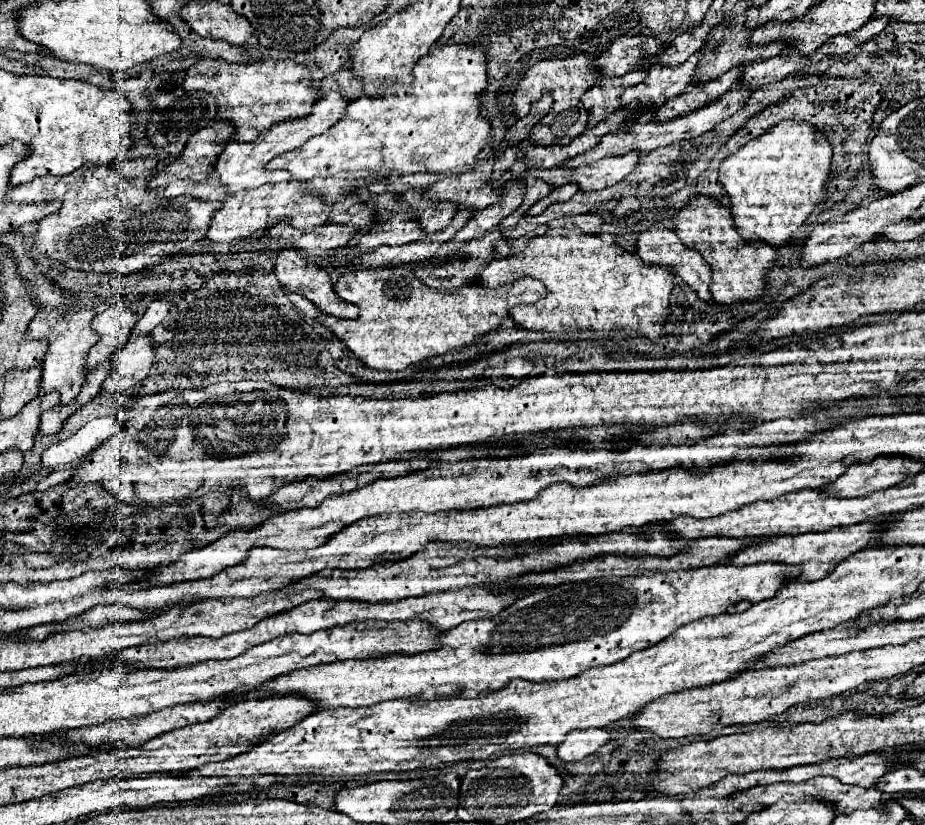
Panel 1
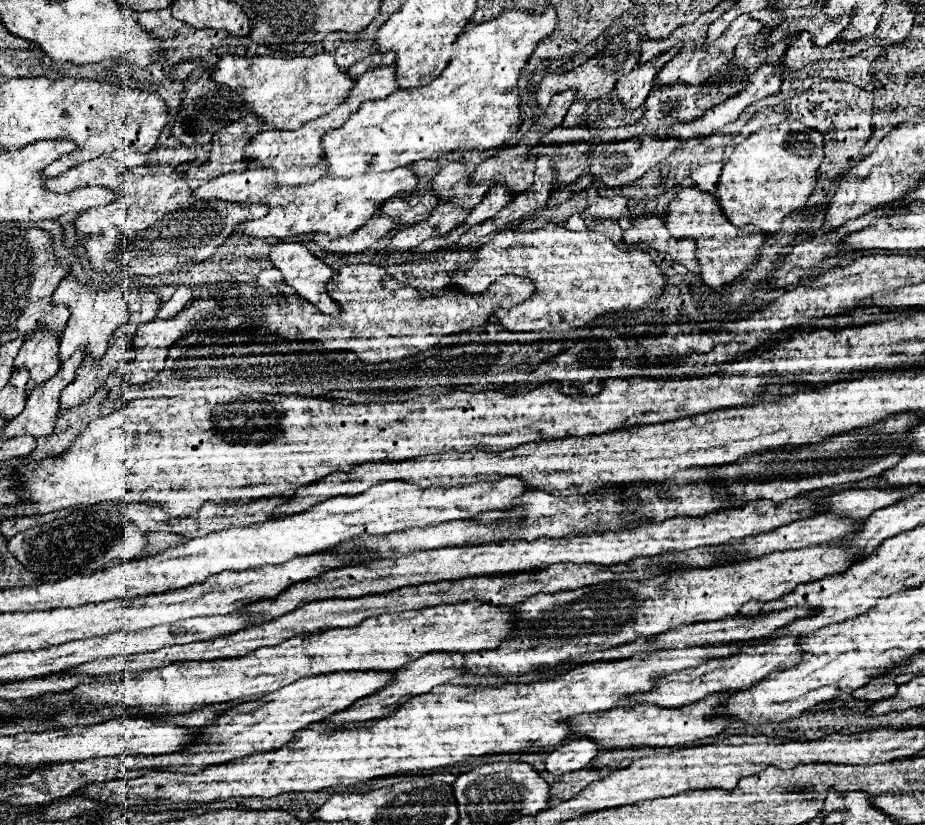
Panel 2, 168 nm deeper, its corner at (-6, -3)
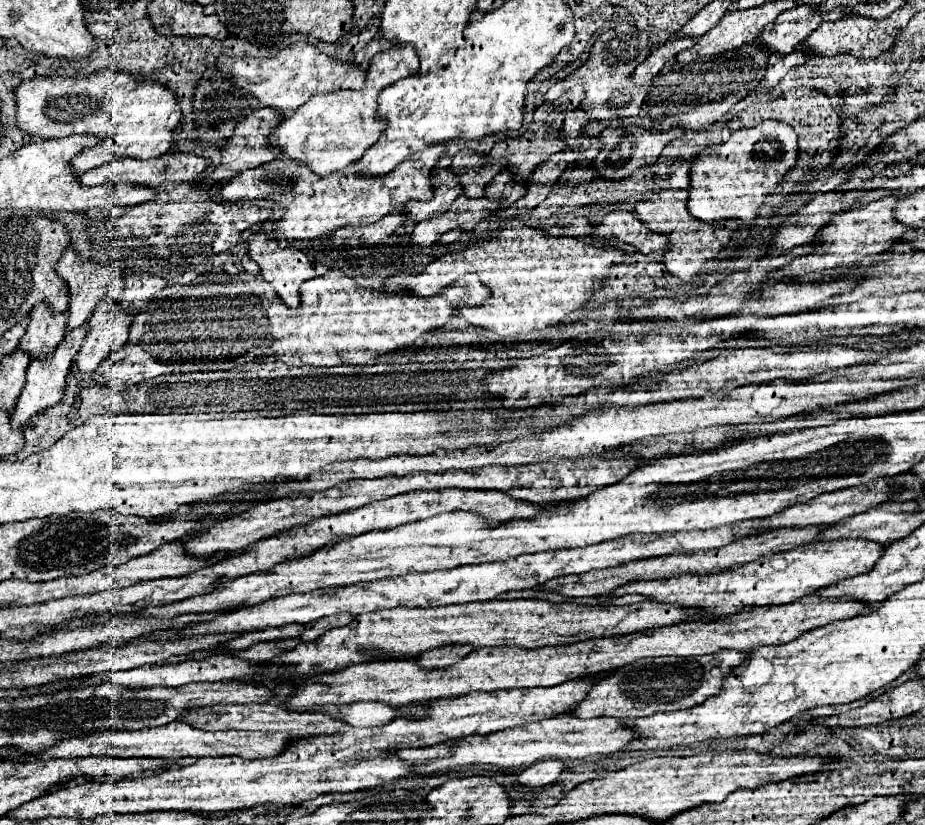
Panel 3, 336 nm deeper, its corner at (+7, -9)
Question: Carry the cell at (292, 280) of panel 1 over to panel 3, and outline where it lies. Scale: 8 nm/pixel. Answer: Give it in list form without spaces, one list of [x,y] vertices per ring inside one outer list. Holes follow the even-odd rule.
[[[256,234],[256,236],[252,236],[248,240],[248,254],[260,266],[262,278],[274,288],[274,292],[284,300],[284,304],[288,308],[300,306],[300,286],[302,286],[302,282],[306,282],[308,278],[316,276],[314,266],[306,258],[306,254],[296,250],[296,248],[282,246],[278,240],[274,240],[274,238],[266,236],[266,234]]]

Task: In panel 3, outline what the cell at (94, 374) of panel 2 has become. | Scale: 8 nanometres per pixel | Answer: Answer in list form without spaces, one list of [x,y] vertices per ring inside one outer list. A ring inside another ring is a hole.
[[[104,300],[96,306],[92,318],[88,320],[86,338],[82,348],[78,350],[72,370],[78,372],[94,372],[98,364],[108,358],[114,348],[122,348],[128,340],[128,328],[132,324],[132,316],[128,316],[114,300]]]

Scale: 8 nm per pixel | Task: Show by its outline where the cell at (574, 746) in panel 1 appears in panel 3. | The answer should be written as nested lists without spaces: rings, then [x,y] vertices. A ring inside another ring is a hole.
[[[550,758],[550,760],[542,760],[542,762],[528,766],[518,776],[518,782],[522,786],[530,786],[530,788],[548,786],[548,784],[554,784],[562,772],[564,772],[564,762],[558,758]]]

